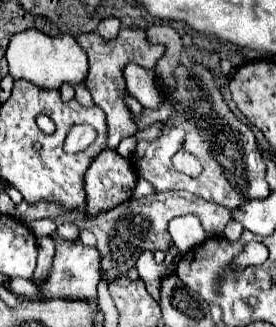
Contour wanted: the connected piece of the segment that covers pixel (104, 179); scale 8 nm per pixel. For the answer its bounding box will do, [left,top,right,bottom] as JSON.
[85,150,137,214]

